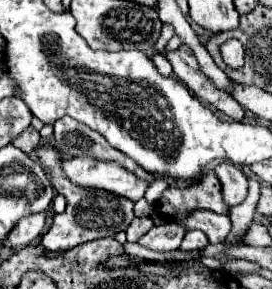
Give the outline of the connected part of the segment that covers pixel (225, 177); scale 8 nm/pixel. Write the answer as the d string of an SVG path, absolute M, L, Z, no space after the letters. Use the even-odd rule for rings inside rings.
M220 163L214 171L216 171L216 177L222 187L224 203L230 207L240 205L248 193L248 181L246 181L244 173L232 163Z

